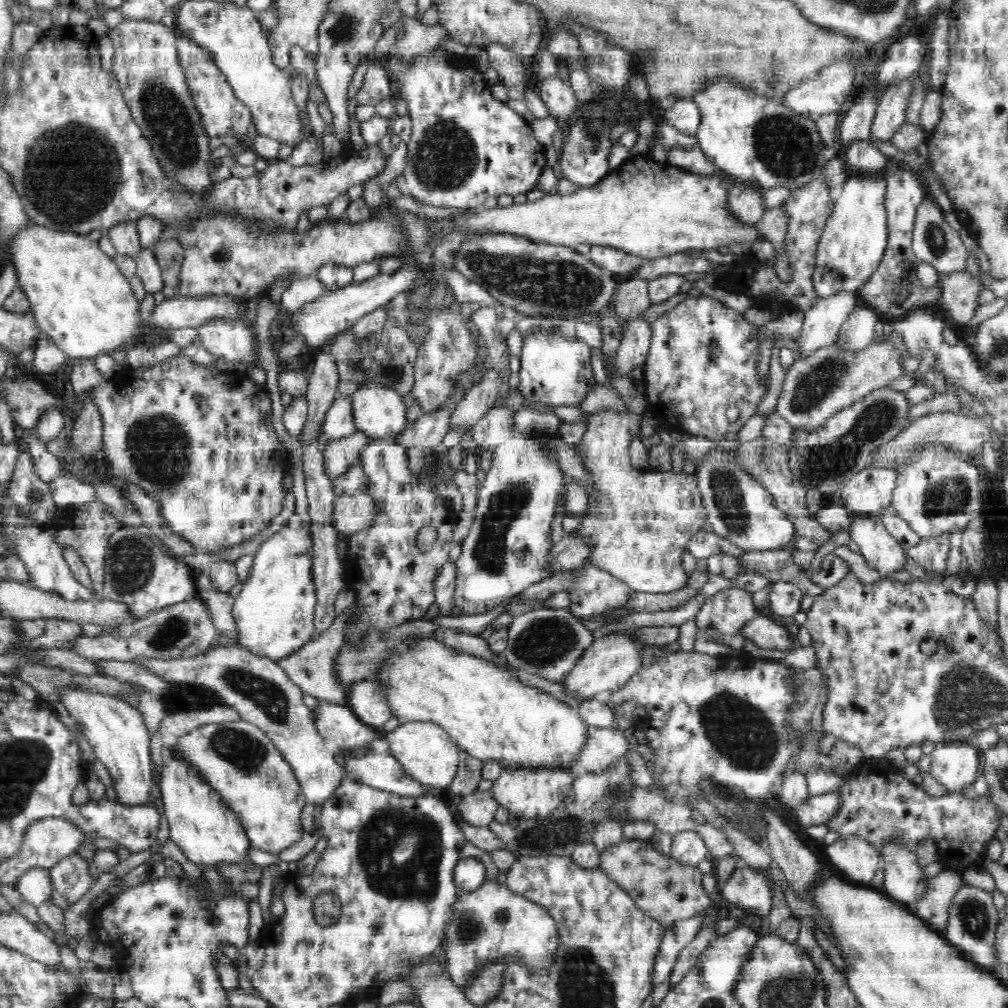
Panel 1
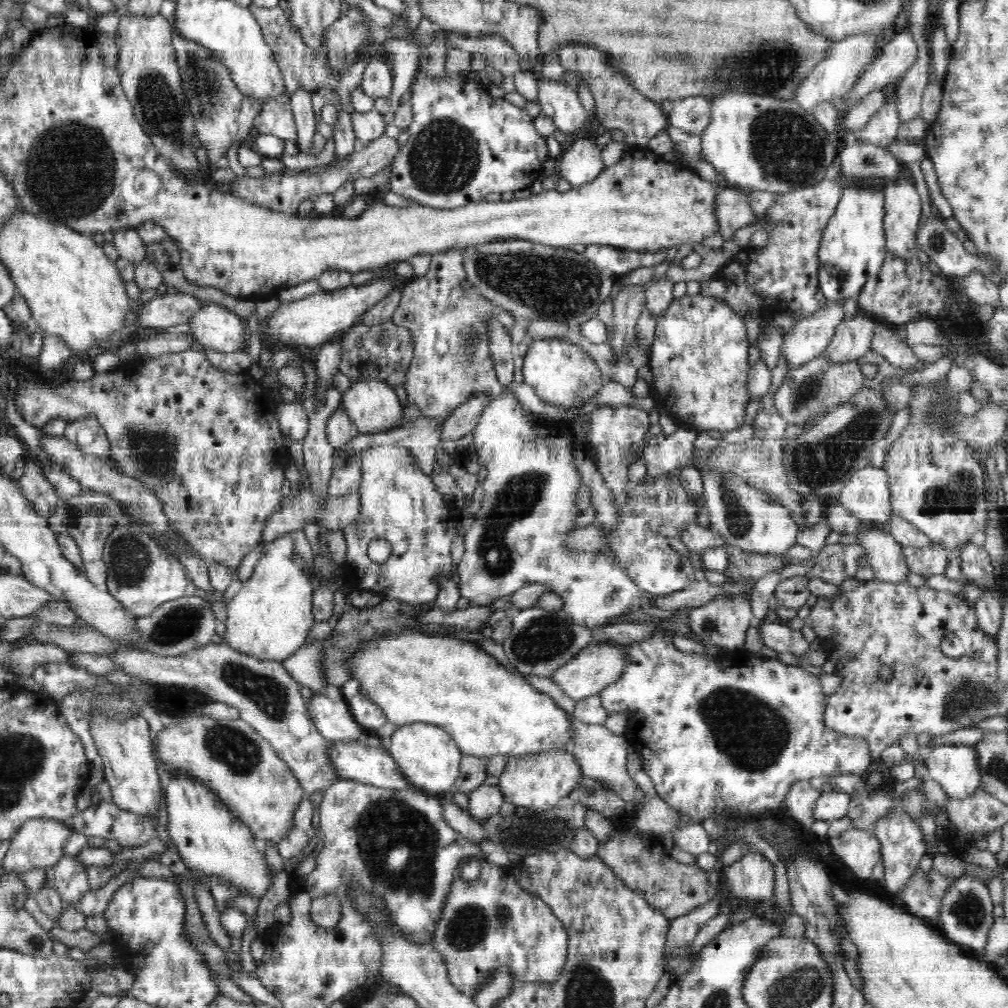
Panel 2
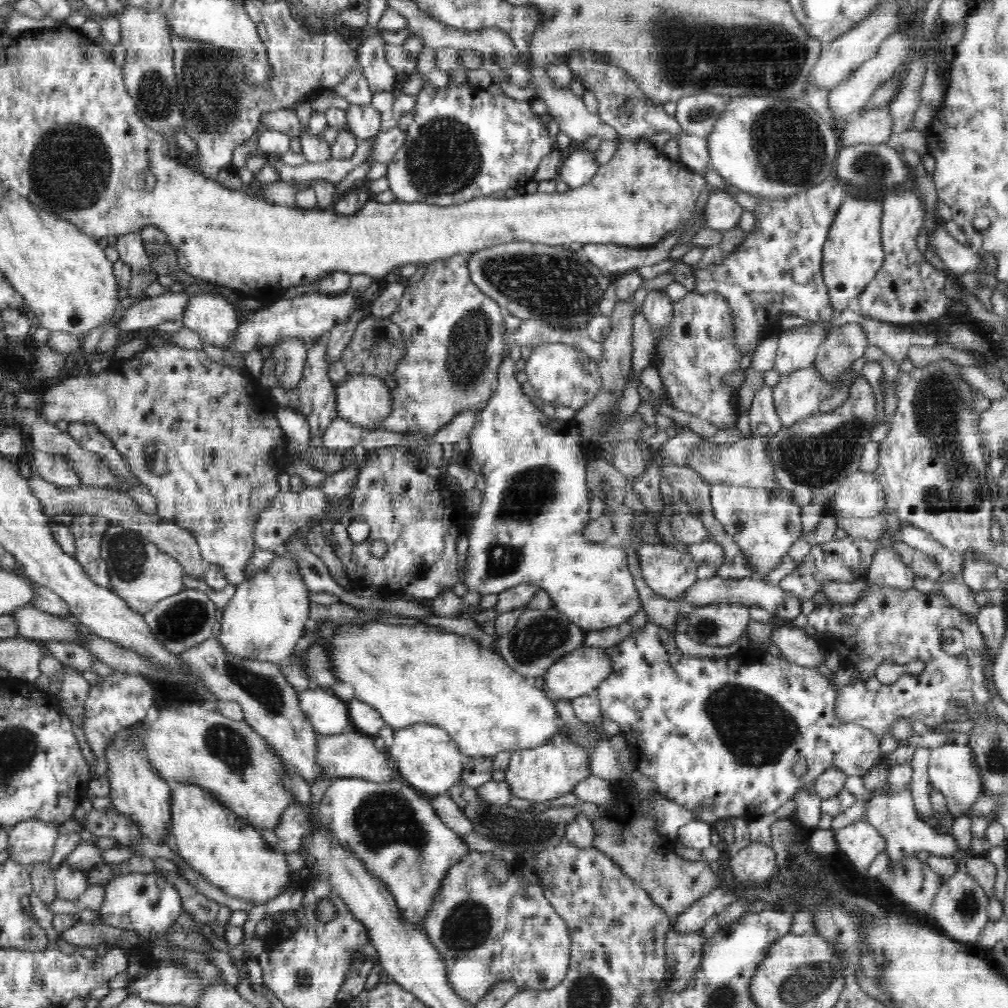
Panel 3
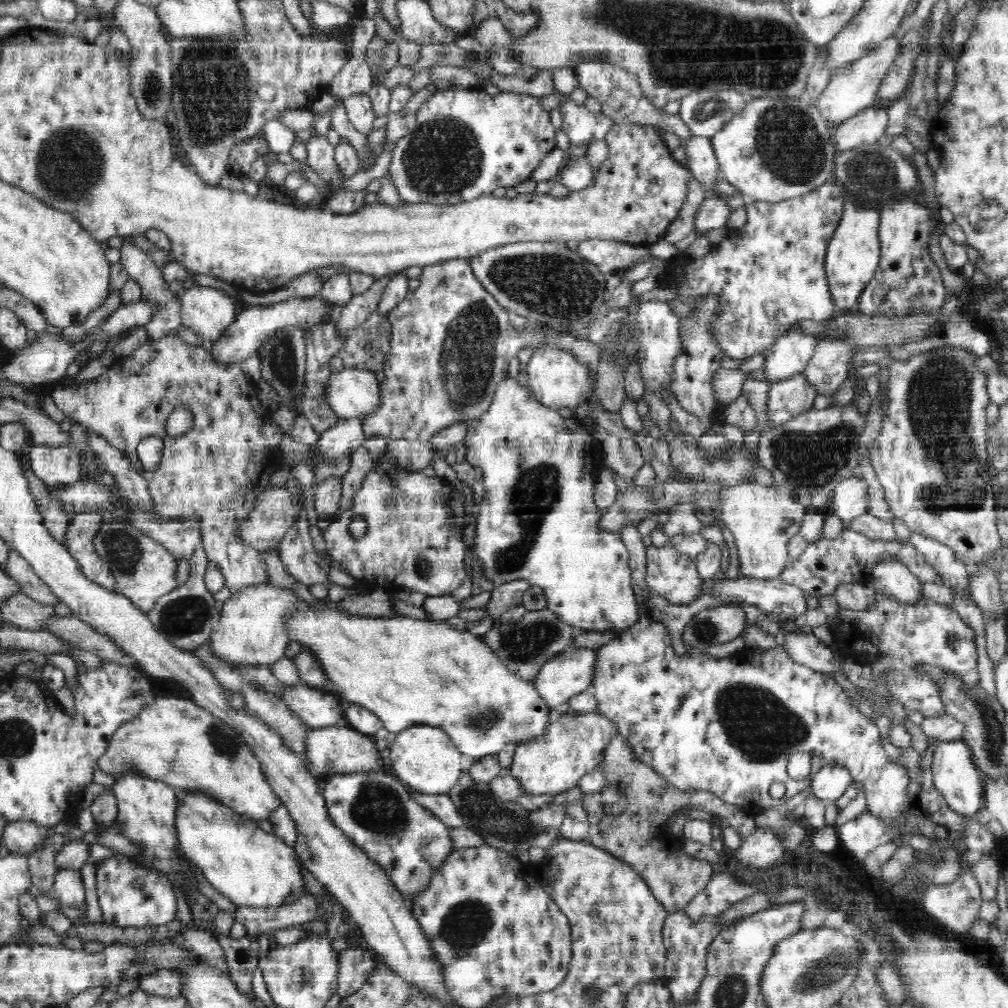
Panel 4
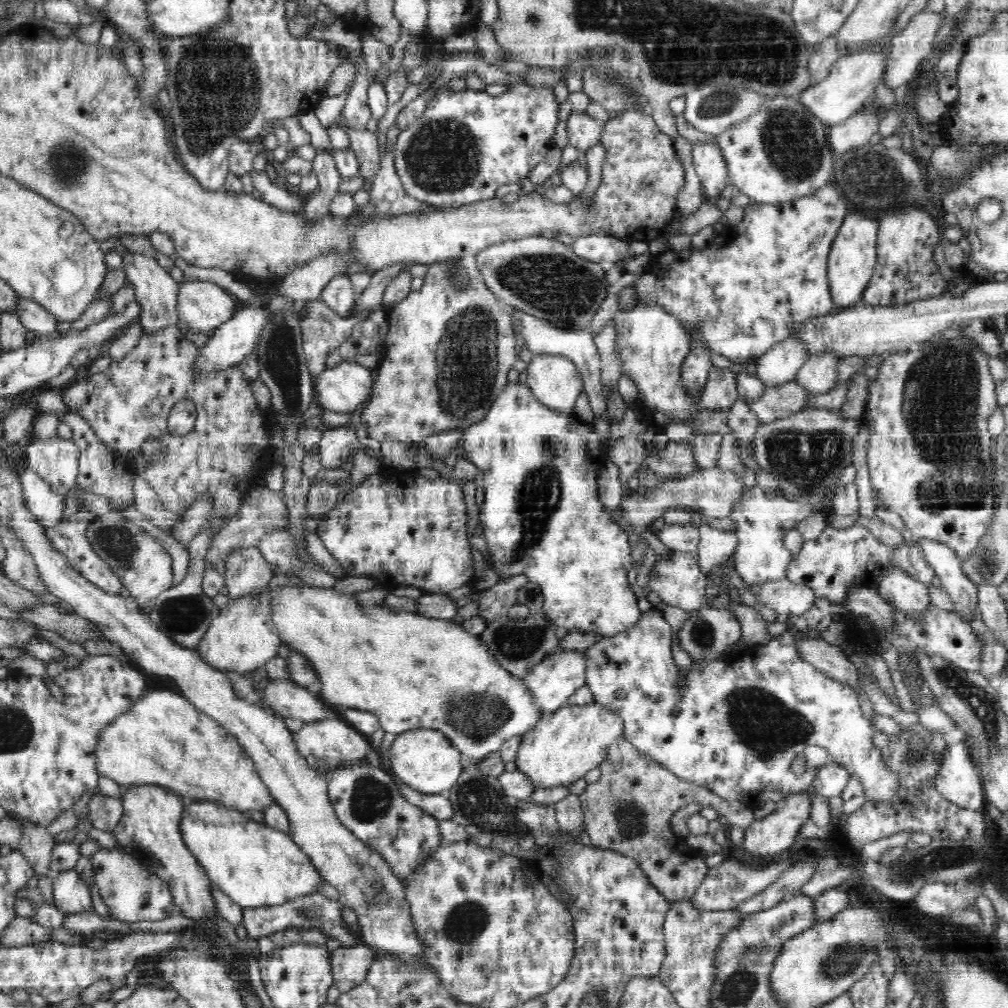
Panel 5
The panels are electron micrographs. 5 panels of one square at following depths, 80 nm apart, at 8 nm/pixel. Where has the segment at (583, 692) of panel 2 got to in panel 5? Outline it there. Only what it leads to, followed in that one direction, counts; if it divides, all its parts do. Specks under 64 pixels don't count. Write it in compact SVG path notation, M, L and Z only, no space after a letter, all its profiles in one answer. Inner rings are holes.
M562 648L550 655L522 679L526 690L534 697L534 703L544 712L553 712L565 706L569 696L586 685L587 659L584 652Z

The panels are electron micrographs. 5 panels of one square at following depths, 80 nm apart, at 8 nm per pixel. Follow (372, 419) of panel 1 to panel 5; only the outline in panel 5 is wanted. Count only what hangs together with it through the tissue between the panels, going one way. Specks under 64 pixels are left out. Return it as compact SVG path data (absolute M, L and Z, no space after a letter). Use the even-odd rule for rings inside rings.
M353 361L327 367L316 380L314 389L322 408L332 412L356 412L371 398L372 372Z

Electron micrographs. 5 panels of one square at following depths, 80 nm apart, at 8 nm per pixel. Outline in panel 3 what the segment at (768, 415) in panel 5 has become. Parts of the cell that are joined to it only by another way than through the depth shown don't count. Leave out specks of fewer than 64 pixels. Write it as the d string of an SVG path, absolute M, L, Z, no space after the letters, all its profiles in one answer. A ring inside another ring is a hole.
M814 364L801 368L800 370L783 374L779 383L772 388L772 398L774 399L774 408L778 413L778 418L782 421L783 426L792 426L799 420L804 420L808 416L812 416L818 412L818 406L830 398L836 390L844 388L844 386L852 387L859 373L852 373L850 369L845 370L835 381L826 381Z

